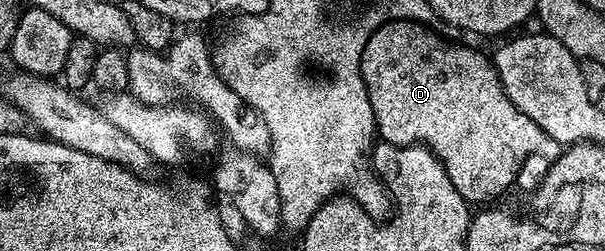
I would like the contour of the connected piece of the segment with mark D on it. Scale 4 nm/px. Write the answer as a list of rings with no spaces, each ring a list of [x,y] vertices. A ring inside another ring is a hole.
[[[390,19],[384,20],[369,35],[369,39],[365,43],[365,47],[361,51],[361,75],[363,82],[367,88],[369,95],[369,103],[373,107],[373,115],[375,116],[375,127],[378,136],[382,138],[388,145],[396,147],[406,147],[408,145],[422,145],[423,148],[431,150],[431,154],[442,163],[445,171],[449,175],[449,179],[453,183],[453,187],[457,187],[457,191],[461,191],[461,195],[468,203],[474,201],[487,201],[490,197],[499,197],[515,180],[519,177],[519,172],[523,169],[523,164],[530,159],[534,153],[543,153],[544,162],[550,163],[558,159],[561,147],[549,135],[545,135],[545,131],[541,131],[541,127],[537,127],[537,123],[533,123],[533,119],[529,119],[529,115],[525,115],[517,107],[513,107],[513,103],[509,99],[509,95],[505,95],[505,87],[499,78],[499,72],[495,70],[494,60],[490,56],[487,57],[483,53],[478,53],[475,49],[470,49],[467,45],[450,45],[443,37],[438,37],[426,24],[420,23],[414,19]]]

